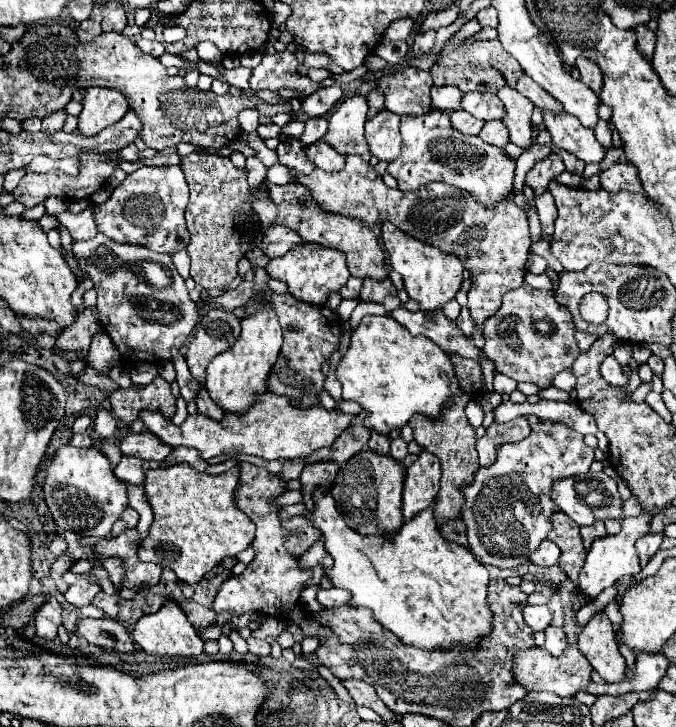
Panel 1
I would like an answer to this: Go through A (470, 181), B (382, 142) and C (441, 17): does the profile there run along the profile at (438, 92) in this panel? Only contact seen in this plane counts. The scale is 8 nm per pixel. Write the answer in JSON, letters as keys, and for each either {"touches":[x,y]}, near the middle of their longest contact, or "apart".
{"A":{"touches":[439,109]},"B":"apart","C":"apart"}

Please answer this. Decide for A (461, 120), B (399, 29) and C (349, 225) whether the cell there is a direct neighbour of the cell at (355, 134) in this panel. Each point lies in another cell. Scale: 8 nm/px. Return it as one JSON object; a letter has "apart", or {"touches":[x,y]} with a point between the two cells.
{"A":"apart","B":"apart","C":"apart"}

